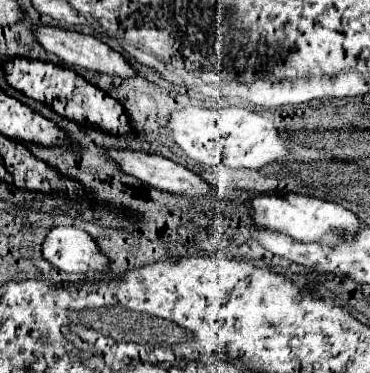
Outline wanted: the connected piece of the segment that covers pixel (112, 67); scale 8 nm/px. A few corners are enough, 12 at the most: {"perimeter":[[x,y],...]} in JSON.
{"perimeter":[[59,27],[37,41],[67,65],[113,77],[141,77],[103,41]]}

